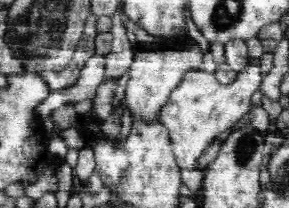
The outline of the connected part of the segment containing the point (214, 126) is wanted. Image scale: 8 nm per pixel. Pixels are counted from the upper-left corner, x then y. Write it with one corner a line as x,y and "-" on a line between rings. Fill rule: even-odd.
264,48
263,54
237,72
229,84
221,84
214,74
199,69
184,74
181,84
171,93
168,103
161,109
160,121
169,129
173,149
181,169
195,169
201,154
217,139
218,134
241,120
251,110
251,98
259,92
263,82
263,66
267,64
268,53
273,49

